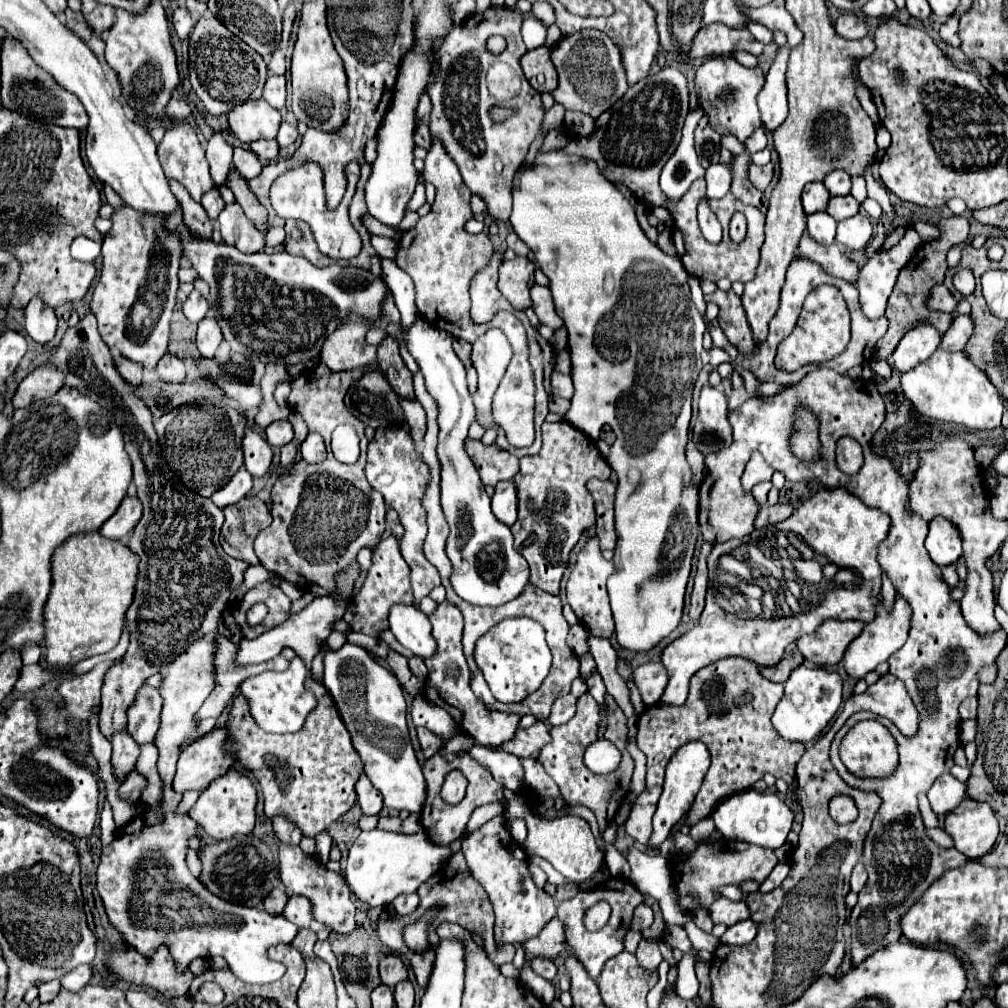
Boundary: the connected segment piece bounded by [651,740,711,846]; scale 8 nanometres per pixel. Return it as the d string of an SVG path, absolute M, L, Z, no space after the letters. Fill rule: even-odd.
M693 740L693 742L677 748L677 752L671 756L671 760L667 764L667 770L665 770L665 782L663 782L663 792L661 792L661 798L659 798L659 804L657 804L657 812L653 816L651 844L659 846L661 842L665 842L667 836L669 836L669 830L681 820L683 814L687 814L691 810L691 804L693 804L693 800L695 800L695 796L697 796L697 792L703 784L703 778L707 774L709 762L711 762L709 750L699 740Z

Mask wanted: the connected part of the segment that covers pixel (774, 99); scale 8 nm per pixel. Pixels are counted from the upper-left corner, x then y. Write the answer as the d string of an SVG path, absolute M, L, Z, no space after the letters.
M781 46L777 50L777 56L769 68L769 74L765 76L765 86L757 98L759 110L761 110L761 120L767 130L775 130L787 118L785 72L787 72L789 50L791 50L789 46Z

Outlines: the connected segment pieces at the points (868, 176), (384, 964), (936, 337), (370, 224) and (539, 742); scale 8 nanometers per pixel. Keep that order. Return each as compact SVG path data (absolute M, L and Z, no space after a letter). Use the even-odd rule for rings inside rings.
M867 170L863 176L865 176L865 180L867 180L867 194L869 194L869 198L873 198L873 200L877 200L877 202L881 204L883 214L885 214L887 218L893 218L893 210L891 210L891 204L889 204L887 190L885 190L879 182L875 182L871 170Z
M385 956L379 964L379 976L381 984L393 988L395 984L407 980L407 968L399 956Z
M919 324L903 336L893 352L893 366L899 372L911 370L915 364L927 360L941 344L941 334L931 324Z
M367 214L362 218L363 224L365 228L372 235L385 236L391 239L395 238L395 230L393 228L389 228L389 226L385 226L377 219L373 218L371 215Z
M535 722L525 730L517 730L515 738L501 746L505 752L511 752L519 758L537 758L541 748L551 742L549 726L545 722Z

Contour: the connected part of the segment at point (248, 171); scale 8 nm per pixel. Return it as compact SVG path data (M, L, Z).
M241 146L233 148L233 166L239 170L239 174L245 180L251 180L251 178L259 176L259 172L261 172L259 158Z

